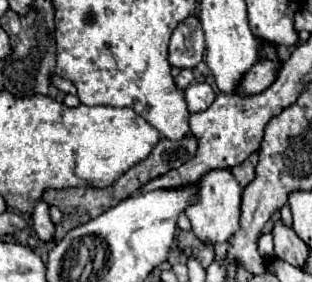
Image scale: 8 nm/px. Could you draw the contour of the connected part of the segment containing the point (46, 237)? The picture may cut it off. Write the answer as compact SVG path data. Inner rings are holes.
M38 202L36 208L34 208L34 214L32 214L32 220L34 220L34 232L40 240L44 242L50 242L54 238L54 224L48 216L48 204L46 202Z

